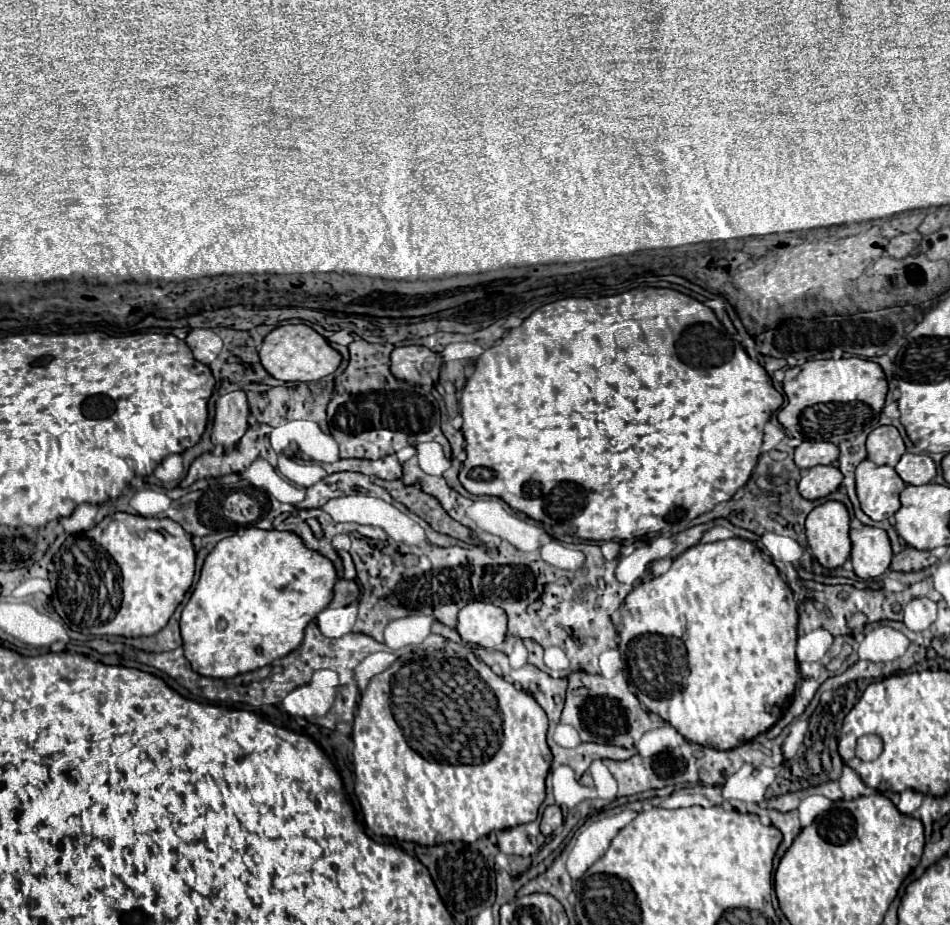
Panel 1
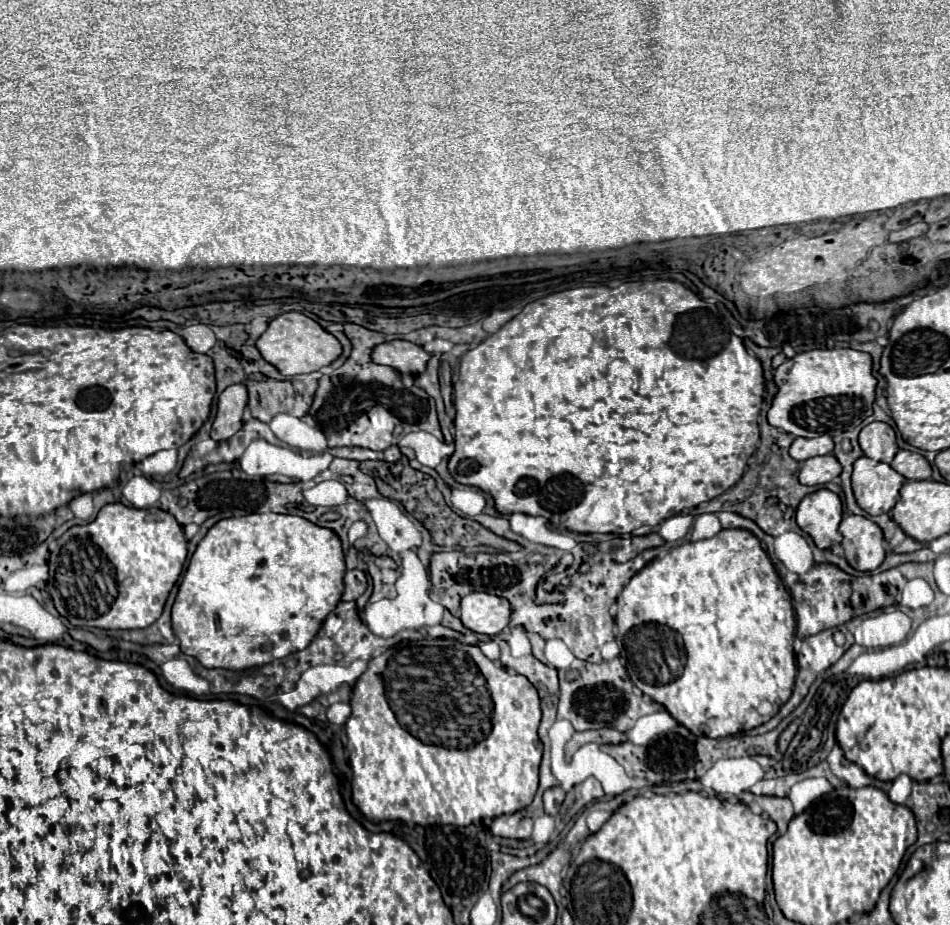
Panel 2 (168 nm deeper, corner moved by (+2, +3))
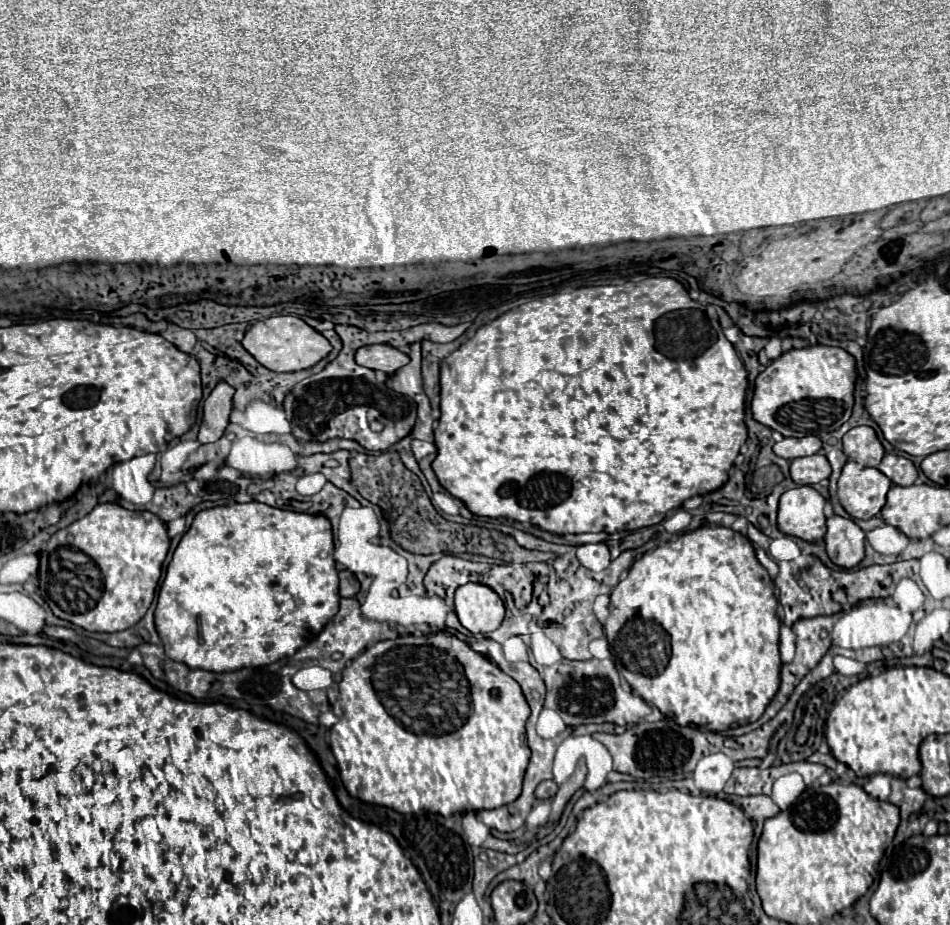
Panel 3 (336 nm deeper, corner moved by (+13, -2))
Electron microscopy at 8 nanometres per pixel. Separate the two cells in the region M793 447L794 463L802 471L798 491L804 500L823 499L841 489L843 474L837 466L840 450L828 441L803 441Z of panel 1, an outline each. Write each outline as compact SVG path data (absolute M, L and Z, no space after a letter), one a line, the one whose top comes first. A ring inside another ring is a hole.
M803 441L793 447L794 463L802 472L816 465L837 465L840 450L828 441Z
M816 465L802 472L798 491L804 500L823 499L840 490L843 479L837 465Z

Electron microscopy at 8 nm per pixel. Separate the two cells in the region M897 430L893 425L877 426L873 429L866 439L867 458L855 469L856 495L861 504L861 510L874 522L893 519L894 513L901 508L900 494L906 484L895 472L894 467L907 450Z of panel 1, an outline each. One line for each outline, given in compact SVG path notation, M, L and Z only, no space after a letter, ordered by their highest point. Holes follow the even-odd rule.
M893 425L877 426L866 439L867 458L875 465L895 467L906 453L905 443Z
M869 459L861 461L856 468L856 495L863 513L874 522L893 519L901 508L900 494L906 486L903 479L894 467L875 465Z

